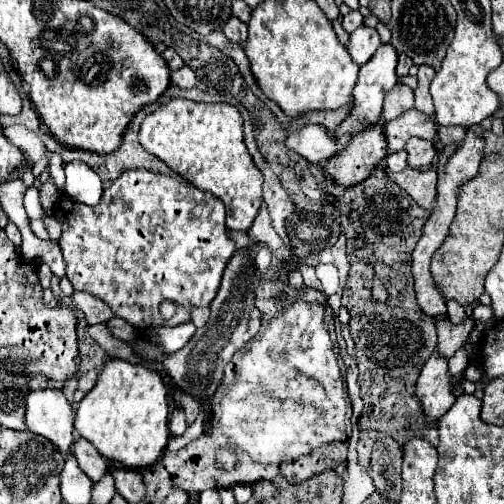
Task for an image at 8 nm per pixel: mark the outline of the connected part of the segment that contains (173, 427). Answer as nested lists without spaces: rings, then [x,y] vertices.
[[[175,409],[169,419],[169,431],[171,431],[171,435],[183,435],[185,429],[187,429],[185,413],[183,413],[183,409]]]

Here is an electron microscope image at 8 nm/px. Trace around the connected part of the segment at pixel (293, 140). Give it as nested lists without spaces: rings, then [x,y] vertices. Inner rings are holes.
[[[307,125],[287,137],[287,147],[303,155],[315,165],[325,165],[333,155],[339,153],[339,141],[331,131],[317,125]]]

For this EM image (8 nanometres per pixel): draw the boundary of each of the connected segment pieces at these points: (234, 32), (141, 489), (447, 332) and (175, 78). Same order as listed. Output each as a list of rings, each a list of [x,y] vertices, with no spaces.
[[[229,17],[229,21],[223,25],[223,33],[227,35],[229,41],[243,45],[247,39],[247,25],[239,17]]]
[[[117,467],[117,469],[111,471],[111,475],[115,479],[115,489],[129,503],[137,503],[137,499],[143,499],[145,497],[145,485],[143,485],[143,477],[141,477],[139,471]]]
[[[439,317],[437,319],[437,339],[439,339],[437,351],[443,357],[453,357],[453,353],[465,345],[473,327],[475,327],[475,321],[471,317],[465,317],[463,323],[453,323],[447,317]]]
[[[181,67],[181,69],[177,69],[177,71],[173,71],[171,73],[171,81],[175,83],[175,85],[179,85],[179,87],[183,87],[183,89],[189,89],[189,87],[193,87],[195,85],[195,71],[191,69],[191,67]]]

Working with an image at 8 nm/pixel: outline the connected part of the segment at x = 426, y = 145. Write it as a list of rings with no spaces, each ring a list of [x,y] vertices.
[[[413,137],[413,139],[407,141],[405,151],[409,153],[407,163],[413,169],[423,169],[423,167],[431,165],[433,159],[437,157],[437,151],[435,151],[433,143],[431,141],[425,141],[425,139],[417,139],[417,137]]]

